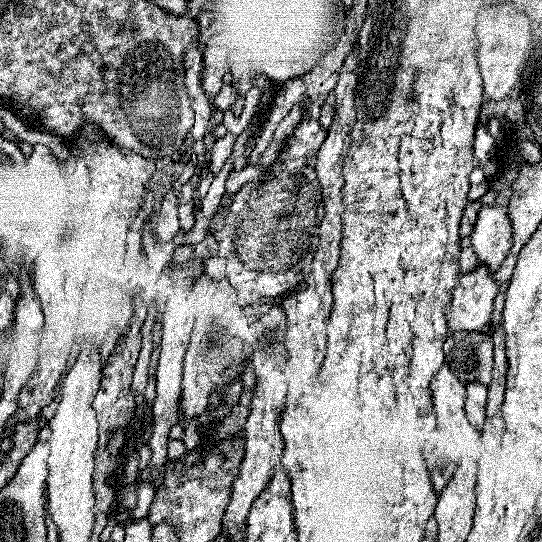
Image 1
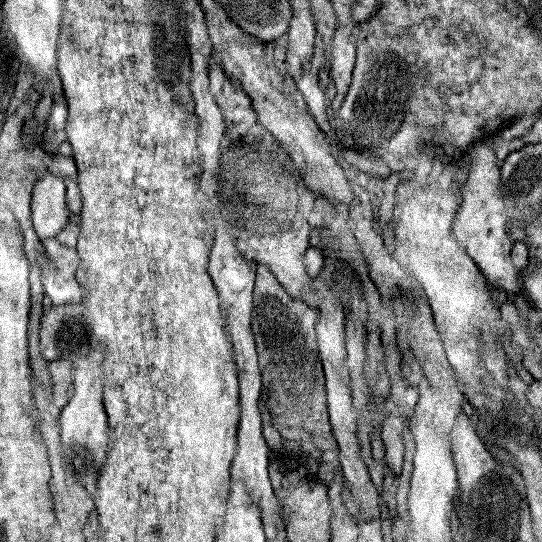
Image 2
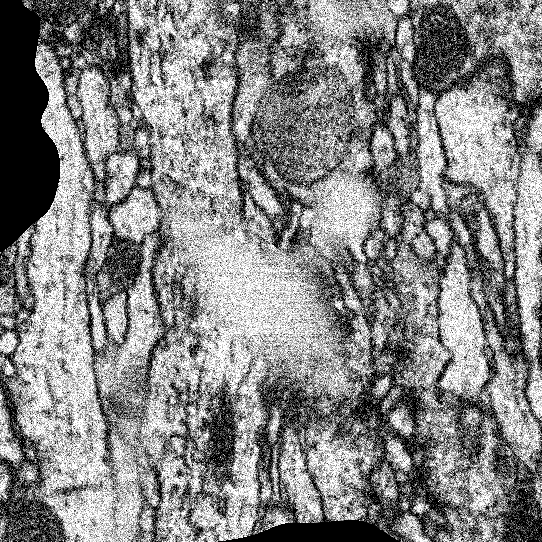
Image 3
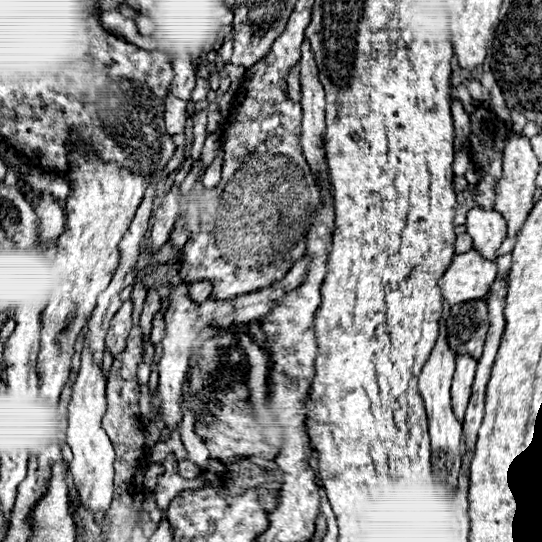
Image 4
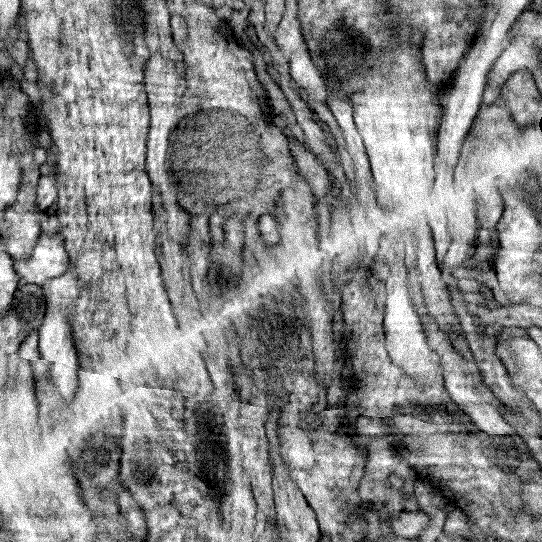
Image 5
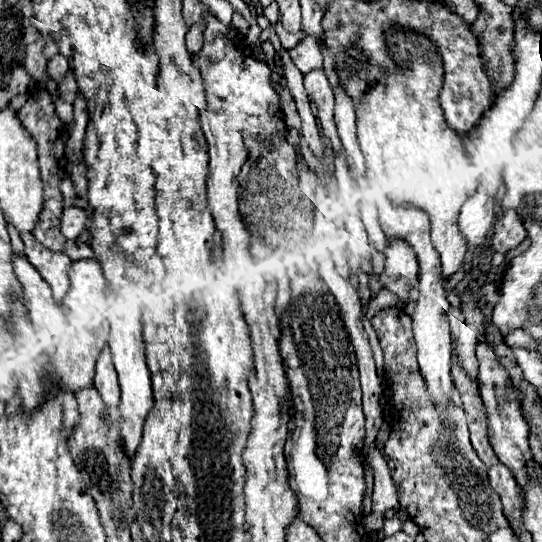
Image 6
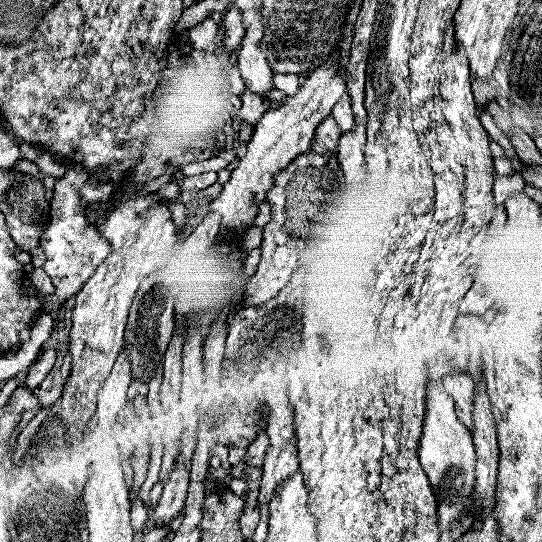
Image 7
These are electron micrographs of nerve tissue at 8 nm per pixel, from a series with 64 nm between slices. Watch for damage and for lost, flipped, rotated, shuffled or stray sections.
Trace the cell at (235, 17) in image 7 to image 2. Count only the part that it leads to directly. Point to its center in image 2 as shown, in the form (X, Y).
(325, 20)

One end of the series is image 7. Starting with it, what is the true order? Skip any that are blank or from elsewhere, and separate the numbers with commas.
7, 2, 1, 4, 3, 5, 6

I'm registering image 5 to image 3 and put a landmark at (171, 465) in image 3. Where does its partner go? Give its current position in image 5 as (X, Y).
(158, 497)

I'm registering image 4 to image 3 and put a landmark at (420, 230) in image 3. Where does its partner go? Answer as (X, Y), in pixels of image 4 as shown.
(127, 311)

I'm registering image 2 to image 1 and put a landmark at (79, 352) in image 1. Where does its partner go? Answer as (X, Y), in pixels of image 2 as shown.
(434, 351)

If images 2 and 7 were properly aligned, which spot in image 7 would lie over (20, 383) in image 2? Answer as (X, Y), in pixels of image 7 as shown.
(496, 394)

